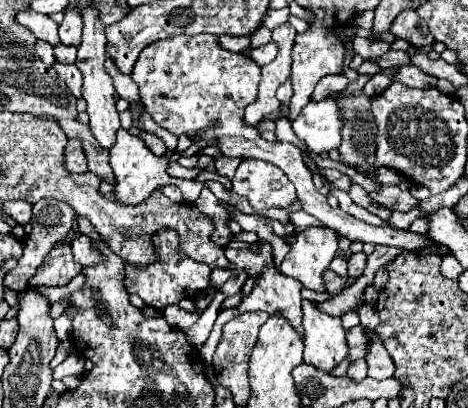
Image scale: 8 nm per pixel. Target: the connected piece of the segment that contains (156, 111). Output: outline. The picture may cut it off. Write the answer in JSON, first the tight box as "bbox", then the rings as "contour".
{"bbox":[132,34,436,252],"contour":[[[198,34],[198,36],[172,36],[172,38],[166,38],[166,40],[158,40],[158,42],[152,42],[150,46],[146,46],[136,64],[134,64],[134,70],[132,70],[132,80],[138,84],[140,88],[140,98],[142,98],[142,104],[146,108],[146,112],[152,116],[152,120],[156,124],[160,124],[162,128],[166,128],[168,132],[180,136],[180,134],[186,134],[186,136],[194,136],[196,132],[202,132],[200,138],[194,138],[194,142],[200,142],[200,140],[216,140],[218,142],[218,148],[222,150],[224,156],[238,156],[238,158],[260,158],[260,160],[266,160],[266,162],[272,162],[276,164],[278,168],[284,170],[284,174],[288,176],[288,180],[296,186],[296,196],[298,200],[302,202],[302,210],[316,216],[324,226],[332,228],[334,232],[338,232],[340,236],[348,238],[348,240],[360,240],[360,242],[372,242],[372,244],[384,244],[384,246],[400,246],[402,250],[408,250],[408,252],[416,252],[416,250],[426,250],[428,246],[436,246],[434,242],[426,240],[422,234],[414,234],[410,230],[396,230],[396,228],[390,228],[390,226],[370,226],[366,222],[360,222],[356,218],[352,218],[350,214],[342,212],[340,208],[330,208],[328,202],[326,202],[326,196],[322,196],[314,182],[312,182],[312,174],[310,170],[306,168],[304,160],[302,160],[302,152],[296,144],[290,144],[290,142],[266,142],[264,138],[260,138],[258,134],[258,128],[256,126],[246,126],[244,120],[242,120],[242,114],[244,114],[244,108],[248,104],[252,104],[256,100],[256,94],[258,94],[258,82],[260,82],[260,68],[258,64],[252,60],[252,58],[246,58],[242,54],[234,54],[234,52],[228,52],[228,50],[222,50],[216,42],[216,36],[214,34]]]}

